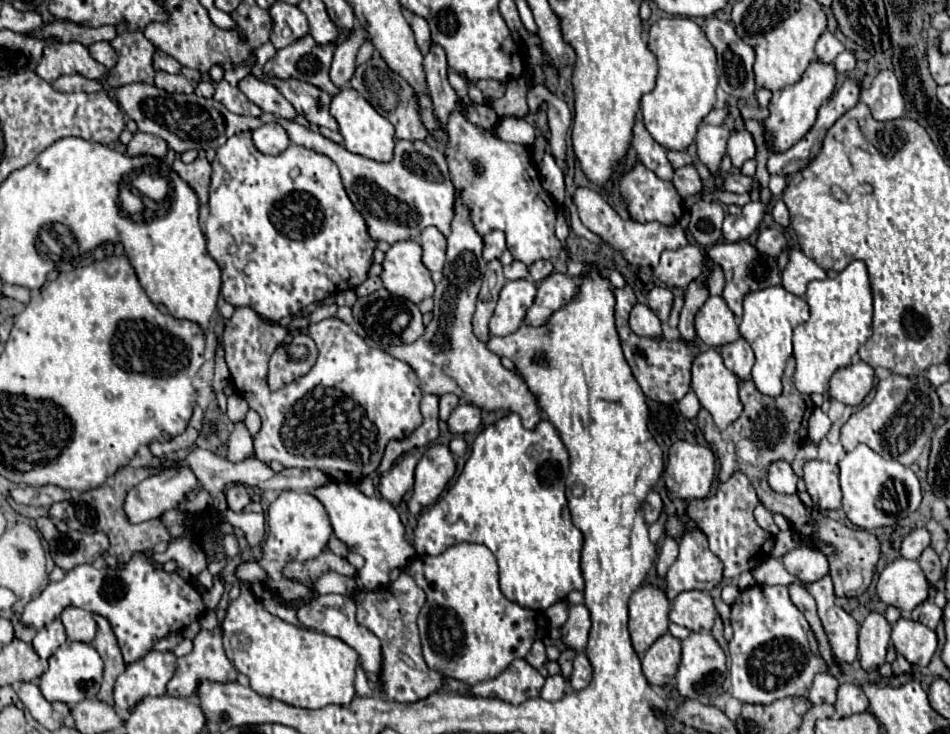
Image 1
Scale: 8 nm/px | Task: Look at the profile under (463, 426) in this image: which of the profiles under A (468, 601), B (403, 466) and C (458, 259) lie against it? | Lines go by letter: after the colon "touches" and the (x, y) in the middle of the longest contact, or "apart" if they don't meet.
A: apart
B: apart
C: touches (474, 406)

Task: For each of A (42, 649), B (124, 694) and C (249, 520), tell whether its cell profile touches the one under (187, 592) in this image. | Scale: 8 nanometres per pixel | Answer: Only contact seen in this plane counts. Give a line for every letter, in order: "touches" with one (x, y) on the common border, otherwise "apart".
A: touches (48, 623)
B: touches (141, 658)
C: apart

